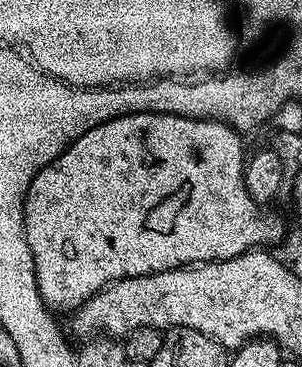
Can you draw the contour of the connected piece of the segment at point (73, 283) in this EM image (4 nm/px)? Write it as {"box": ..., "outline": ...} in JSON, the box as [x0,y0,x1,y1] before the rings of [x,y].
{"box":[22,113,286,311],"outline":[[[129,113],[123,117],[117,117],[111,121],[100,123],[96,127],[85,130],[80,136],[75,137],[72,144],[63,149],[62,154],[52,163],[48,163],[48,167],[44,167],[36,175],[36,179],[32,179],[32,183],[26,192],[26,200],[22,202],[22,222],[24,223],[24,231],[26,232],[26,242],[32,251],[32,259],[34,260],[34,270],[36,271],[36,283],[38,291],[42,296],[42,302],[46,308],[51,311],[59,311],[58,309],[67,309],[73,311],[79,305],[83,305],[92,295],[96,295],[102,289],[106,288],[111,281],[122,281],[125,277],[139,277],[140,275],[152,275],[160,271],[168,271],[169,269],[184,269],[188,265],[203,265],[205,261],[223,261],[224,259],[232,259],[241,253],[248,253],[257,250],[259,247],[274,247],[278,240],[286,233],[286,225],[274,213],[266,213],[263,206],[257,205],[252,199],[252,195],[248,195],[246,190],[246,162],[248,153],[242,150],[243,138],[237,129],[233,129],[231,125],[227,125],[225,121],[205,121],[204,119],[192,119],[191,117],[181,117],[180,115],[172,115],[171,113]]]}

